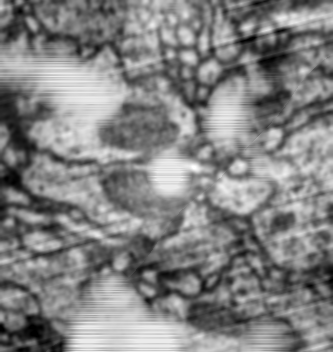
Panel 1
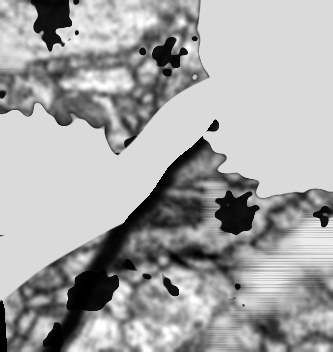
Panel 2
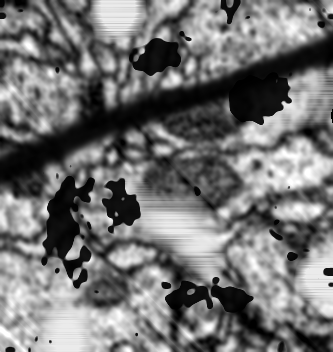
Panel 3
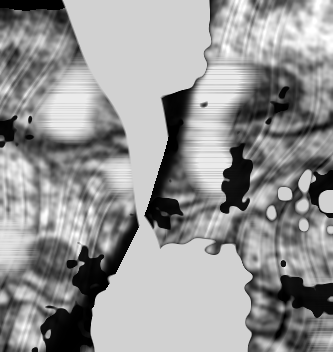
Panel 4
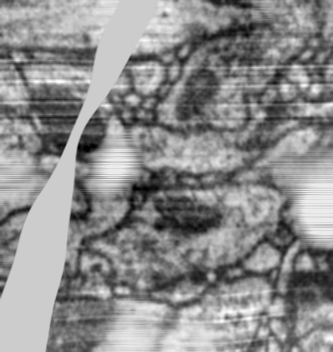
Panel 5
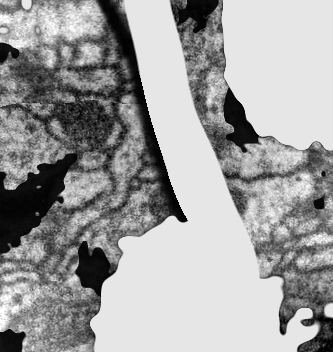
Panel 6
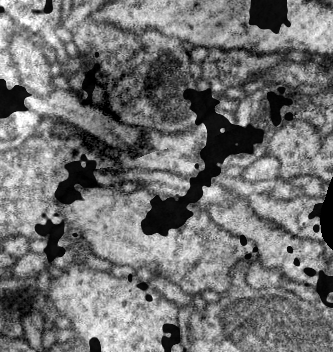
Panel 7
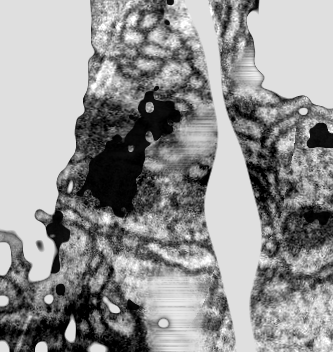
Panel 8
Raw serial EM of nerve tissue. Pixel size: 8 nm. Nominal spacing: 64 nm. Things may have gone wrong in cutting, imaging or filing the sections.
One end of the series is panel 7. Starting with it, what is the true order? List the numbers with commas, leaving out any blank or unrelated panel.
7, 5, 2, 6, 1, 3, 8, 4

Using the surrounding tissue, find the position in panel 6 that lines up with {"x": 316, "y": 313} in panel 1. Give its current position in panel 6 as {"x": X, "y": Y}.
{"x": 7, "y": 306}

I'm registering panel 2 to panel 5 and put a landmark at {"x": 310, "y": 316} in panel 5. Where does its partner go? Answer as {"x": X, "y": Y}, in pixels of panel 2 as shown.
{"x": 307, "y": 324}

